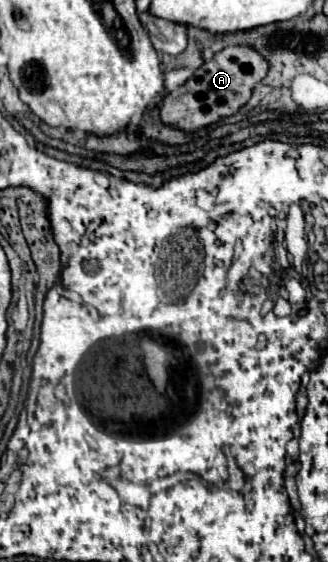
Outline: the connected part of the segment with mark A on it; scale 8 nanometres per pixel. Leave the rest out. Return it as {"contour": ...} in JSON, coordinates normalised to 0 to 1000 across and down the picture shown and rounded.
{"contour":[[[692,82],[662,93],[637,110],[588,128],[588,135],[534,164],[509,164],[491,189],[491,214],[534,228],[588,235],[637,224],[674,210],[716,203],[771,164],[771,153],[814,135],[820,114],[765,82]]]}

